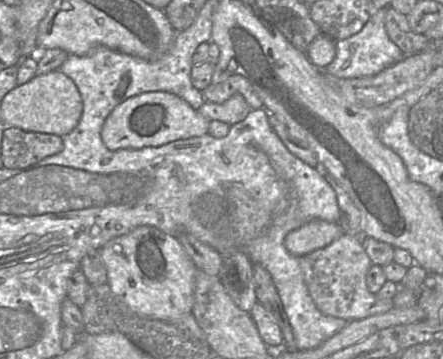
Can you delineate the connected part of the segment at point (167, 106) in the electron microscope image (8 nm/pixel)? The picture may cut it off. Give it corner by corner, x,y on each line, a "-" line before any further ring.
156,91
130,97
119,104
106,118
101,138
111,151
159,147
170,142
208,133
210,121
204,118
188,102
174,94

